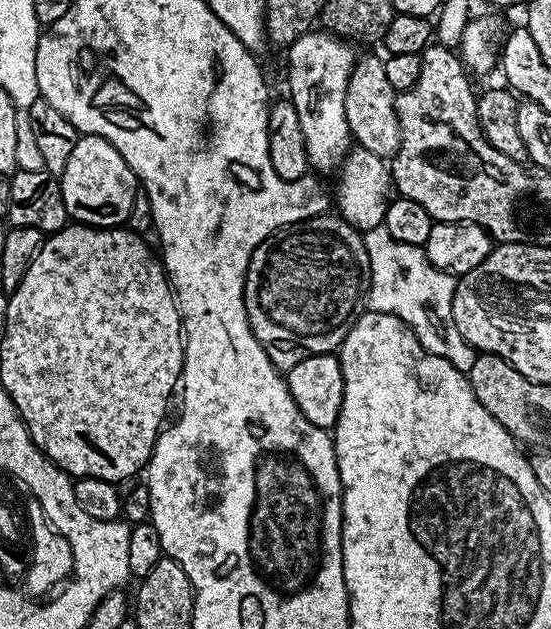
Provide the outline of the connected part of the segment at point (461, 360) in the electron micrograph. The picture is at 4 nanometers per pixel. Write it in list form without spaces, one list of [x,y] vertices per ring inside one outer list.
[[[383,225],[375,226],[366,231],[363,234],[363,243],[367,249],[369,264],[371,265],[371,285],[365,299],[366,305],[382,314],[397,316],[405,325],[411,327],[412,332],[417,336],[417,340],[428,354],[441,356],[445,360],[449,360],[449,364],[453,364],[453,368],[469,372],[473,368],[473,360],[477,351],[475,347],[463,339],[457,324],[453,320],[456,275],[446,274],[443,270],[438,270],[433,266],[427,258],[427,251],[424,247],[395,242],[393,236],[389,236],[389,232]]]

